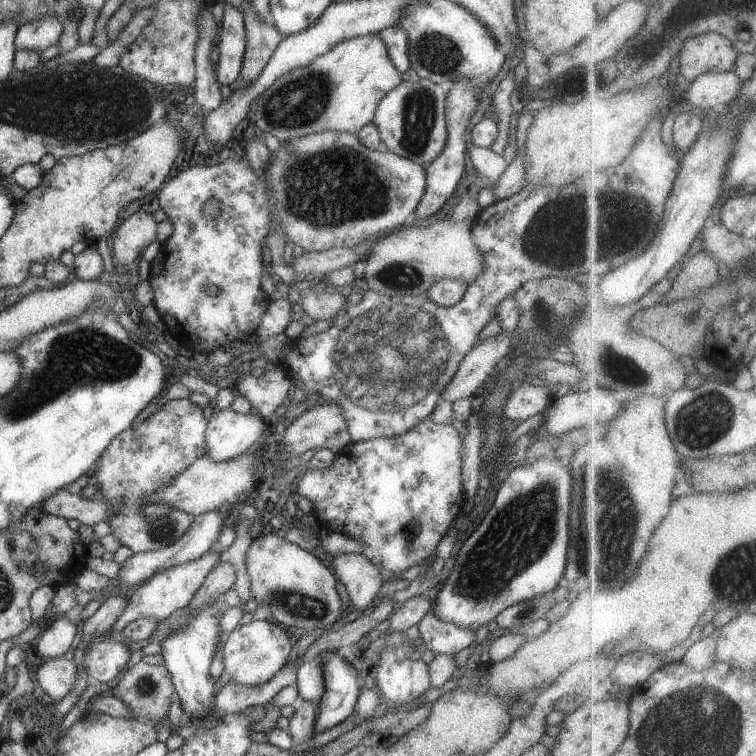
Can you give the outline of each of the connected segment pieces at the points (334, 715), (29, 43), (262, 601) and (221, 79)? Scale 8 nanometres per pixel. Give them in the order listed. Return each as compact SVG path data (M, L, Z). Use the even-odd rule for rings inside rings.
M337 652L323 653L318 657L323 658L325 687L313 731L320 734L340 724L357 710L356 703L365 673L357 673Z
M47 16L20 25L15 38L15 48L42 54L47 48L56 45L62 36L63 24L58 17Z
M269 528L253 539L245 565L251 582L249 594L258 606L268 607L272 622L310 632L334 624L343 615L332 571L315 554L286 541L276 529Z
M226 3L224 5L224 16L222 16L222 26L217 38L218 52L218 70L216 70L217 81L220 85L227 85L232 89L232 84L238 80L245 53L245 22L241 9Z

